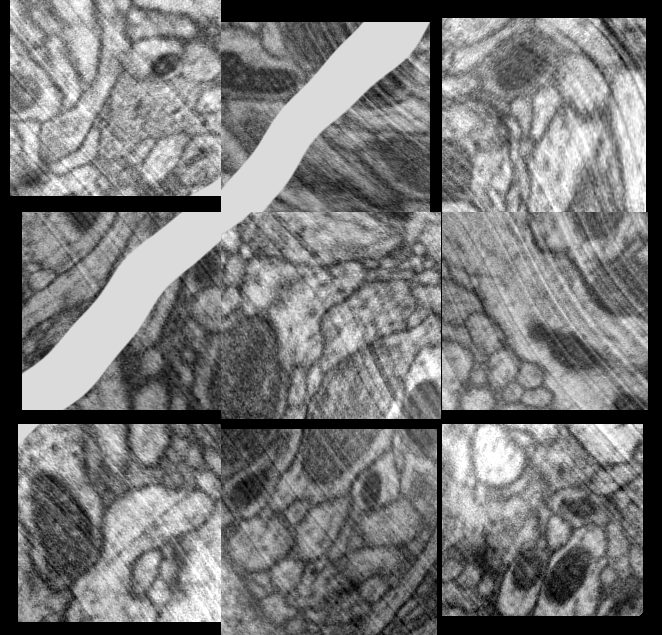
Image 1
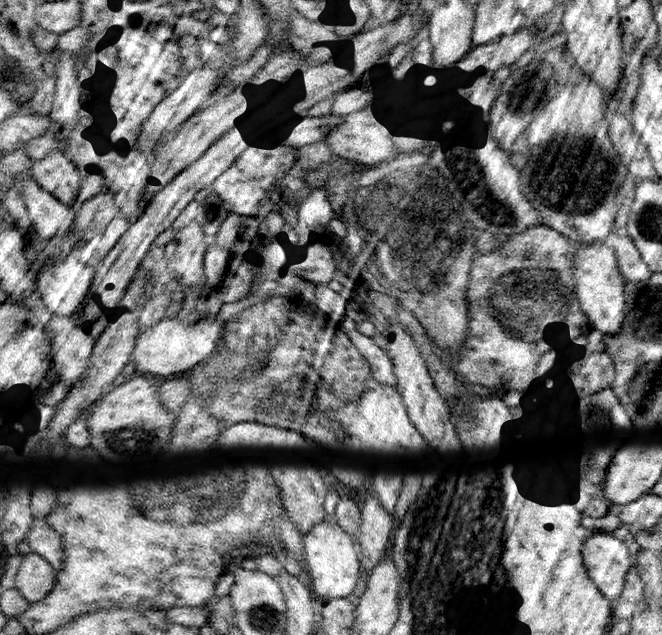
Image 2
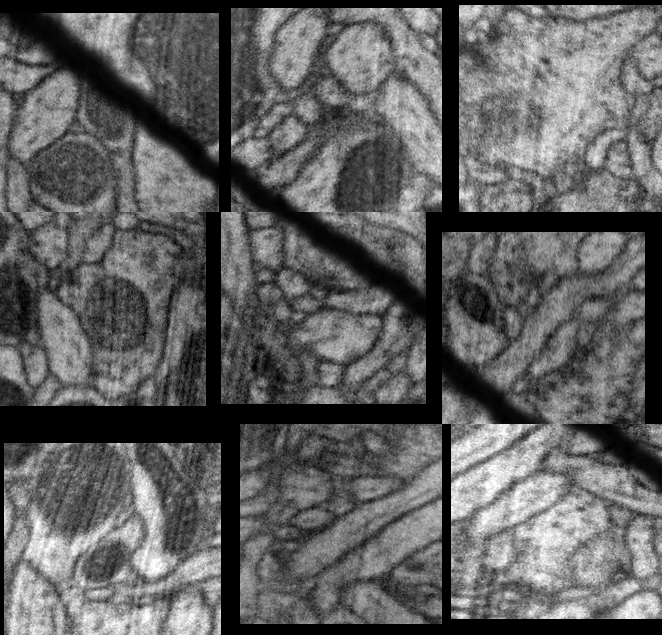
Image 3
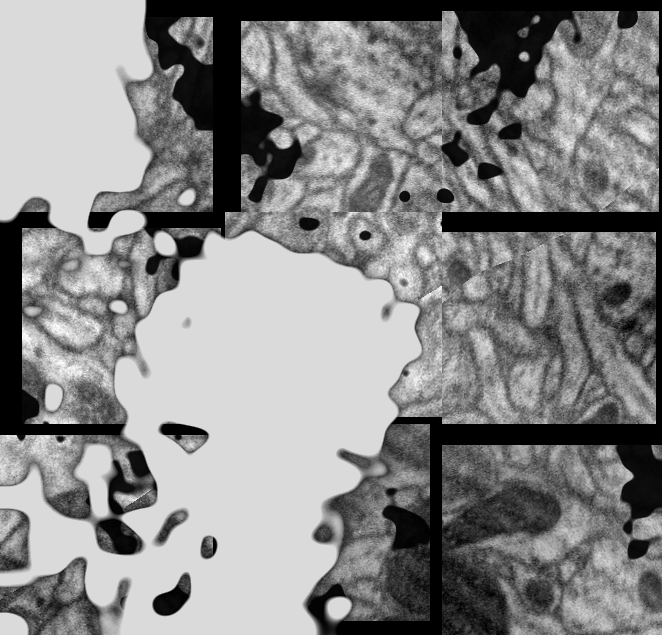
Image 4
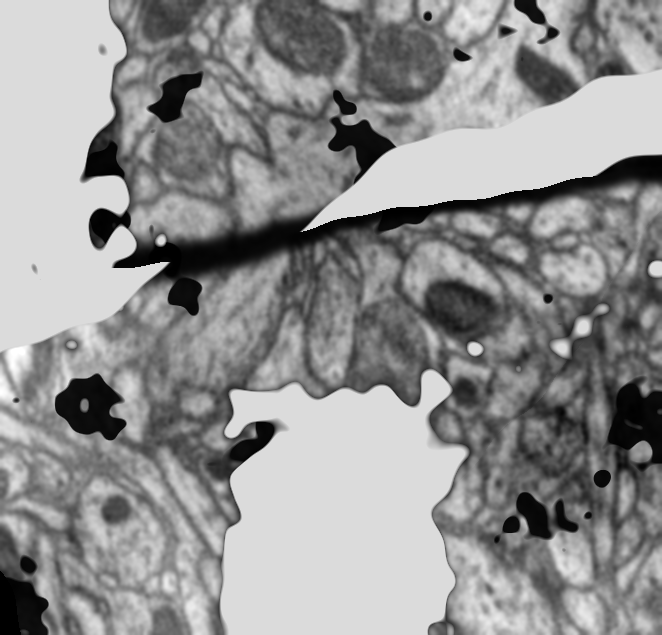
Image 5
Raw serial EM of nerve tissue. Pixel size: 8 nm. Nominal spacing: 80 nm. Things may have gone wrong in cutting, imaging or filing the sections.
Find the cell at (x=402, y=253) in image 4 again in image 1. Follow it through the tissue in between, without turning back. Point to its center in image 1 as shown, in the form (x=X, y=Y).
(x=230, y=401)

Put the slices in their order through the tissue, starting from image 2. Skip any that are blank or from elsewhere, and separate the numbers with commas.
2, 3, 4, 5, 1

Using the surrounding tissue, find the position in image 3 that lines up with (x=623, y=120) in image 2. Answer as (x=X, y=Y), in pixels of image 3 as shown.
(x=21, y=525)

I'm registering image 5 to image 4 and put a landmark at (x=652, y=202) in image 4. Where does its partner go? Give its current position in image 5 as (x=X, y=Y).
(x=131, y=599)

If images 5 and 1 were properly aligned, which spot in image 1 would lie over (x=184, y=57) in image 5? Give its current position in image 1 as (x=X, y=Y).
(x=500, y=120)

